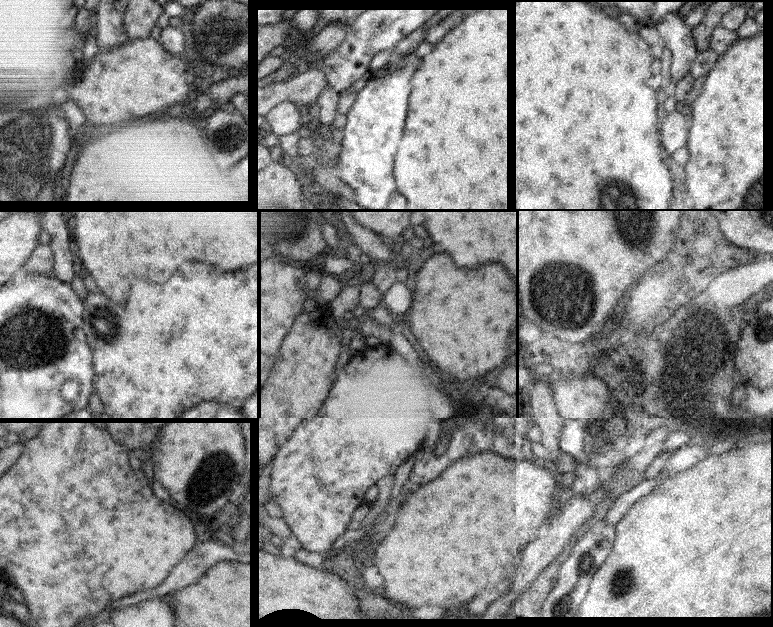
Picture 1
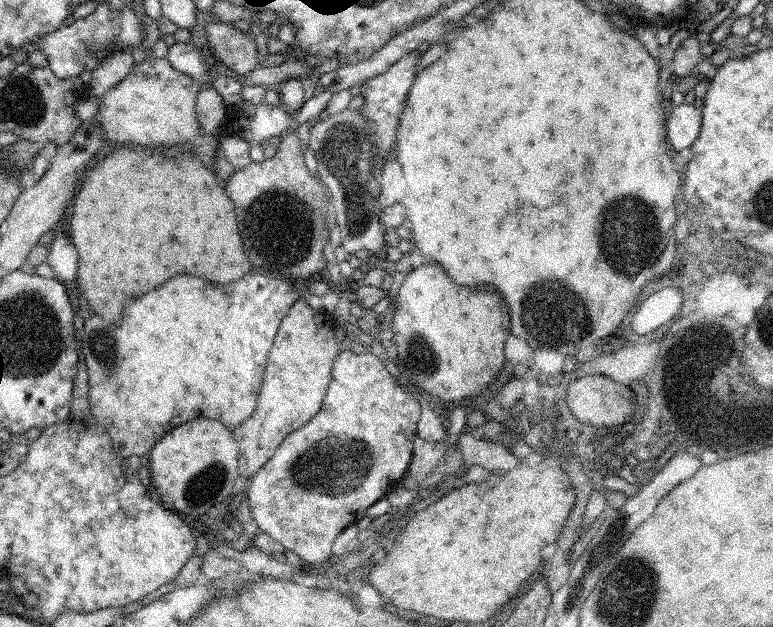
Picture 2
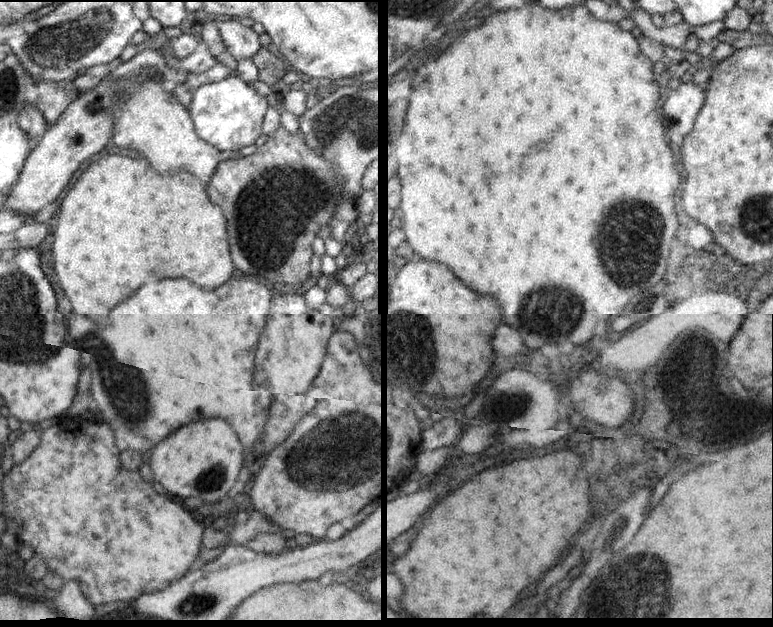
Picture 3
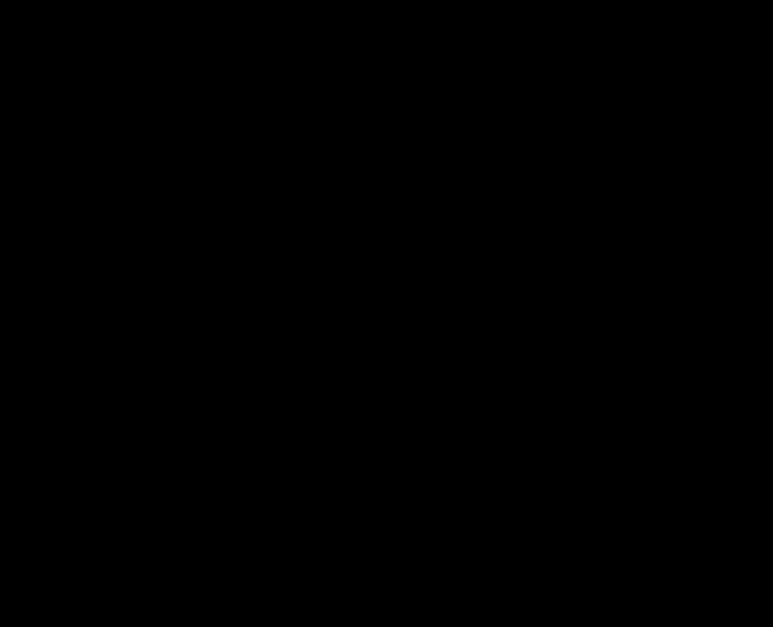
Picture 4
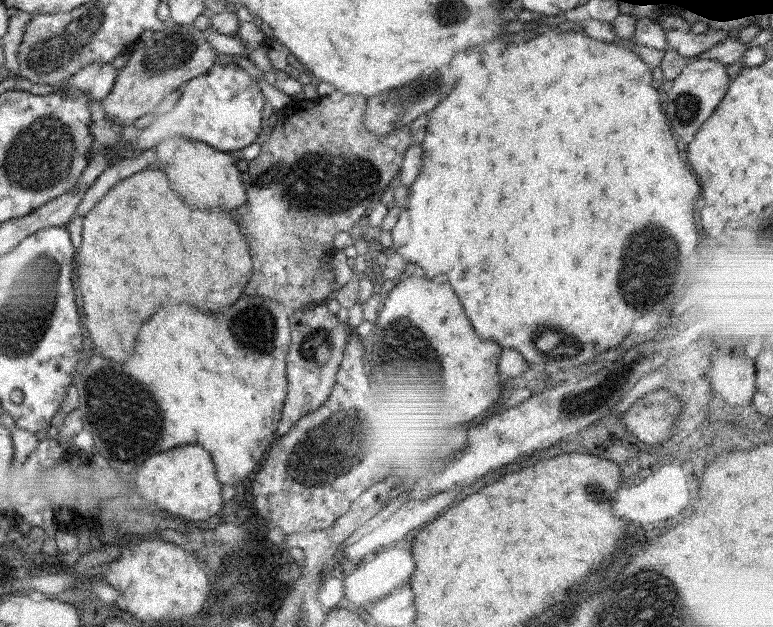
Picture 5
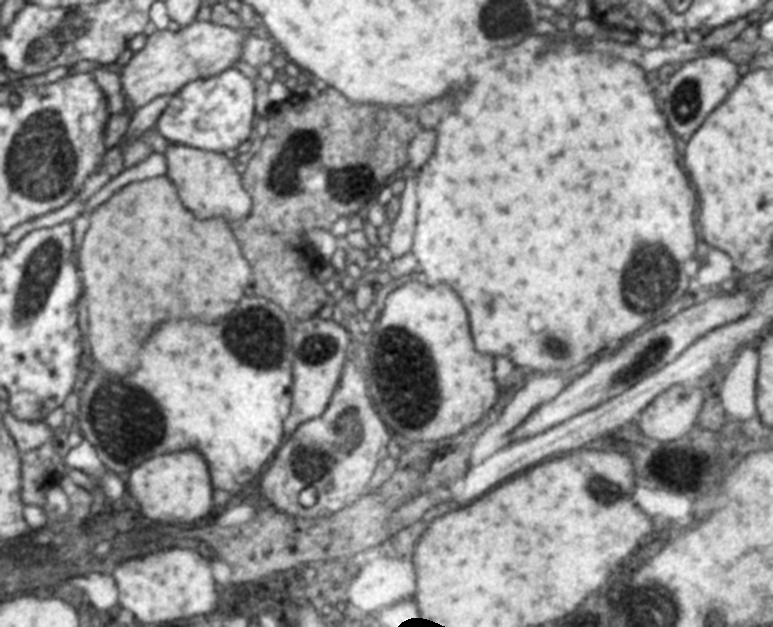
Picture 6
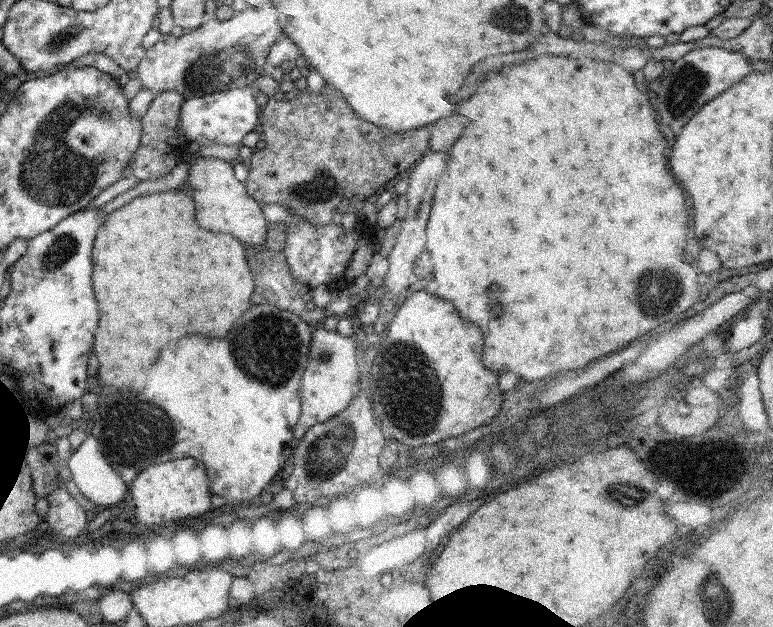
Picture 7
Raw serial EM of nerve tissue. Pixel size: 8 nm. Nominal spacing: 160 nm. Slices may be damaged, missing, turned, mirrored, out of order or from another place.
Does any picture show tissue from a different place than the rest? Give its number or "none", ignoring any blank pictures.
none

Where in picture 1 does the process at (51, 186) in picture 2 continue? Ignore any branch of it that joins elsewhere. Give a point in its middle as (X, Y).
(12, 241)

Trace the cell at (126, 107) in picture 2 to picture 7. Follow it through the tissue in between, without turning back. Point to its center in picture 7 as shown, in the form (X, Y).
(222, 202)

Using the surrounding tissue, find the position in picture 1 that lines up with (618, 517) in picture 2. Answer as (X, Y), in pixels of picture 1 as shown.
(610, 513)

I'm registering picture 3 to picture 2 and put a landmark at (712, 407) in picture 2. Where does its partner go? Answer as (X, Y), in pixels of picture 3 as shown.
(696, 402)

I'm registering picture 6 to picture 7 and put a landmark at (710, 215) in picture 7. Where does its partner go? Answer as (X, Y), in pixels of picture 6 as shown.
(718, 220)

